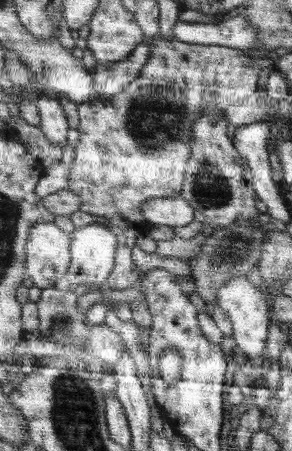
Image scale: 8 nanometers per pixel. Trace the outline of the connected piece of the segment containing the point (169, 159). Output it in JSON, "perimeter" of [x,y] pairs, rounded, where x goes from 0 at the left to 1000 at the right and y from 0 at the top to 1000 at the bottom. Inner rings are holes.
{"perimeter":[[[538,78],[534,82],[517,84],[514,95],[527,100],[524,129],[517,131],[514,142],[493,151],[479,173],[459,184],[449,184],[425,206],[414,206],[390,217],[356,217],[349,222],[305,224],[271,233],[281,290],[274,310],[257,328],[260,341],[257,355],[250,357],[236,417],[281,437],[281,468],[318,477],[356,479],[370,486],[370,494],[356,499],[377,503],[377,508],[384,508],[384,512],[408,525],[397,594],[370,621],[380,639],[404,643],[452,639],[466,625],[479,625],[483,621],[483,599],[473,594],[473,583],[459,579],[452,559],[459,559],[459,545],[466,545],[473,528],[510,517],[514,510],[534,501],[493,479],[486,455],[507,450],[507,446],[521,446],[521,441],[616,437],[630,426],[630,401],[640,399],[644,361],[658,355],[658,335],[664,335],[664,328],[658,328],[658,308],[664,308],[664,271],[705,251],[705,237],[712,237],[712,228],[726,224],[723,213],[733,211],[733,220],[747,222],[760,235],[815,233],[842,222],[866,220],[873,204],[887,200],[884,177],[890,177],[890,162],[897,160],[894,146],[863,140],[856,122],[829,109],[760,106],[757,100],[658,98],[630,93],[603,80],[596,80],[589,89],[575,89],[575,84],[558,78]]]}

